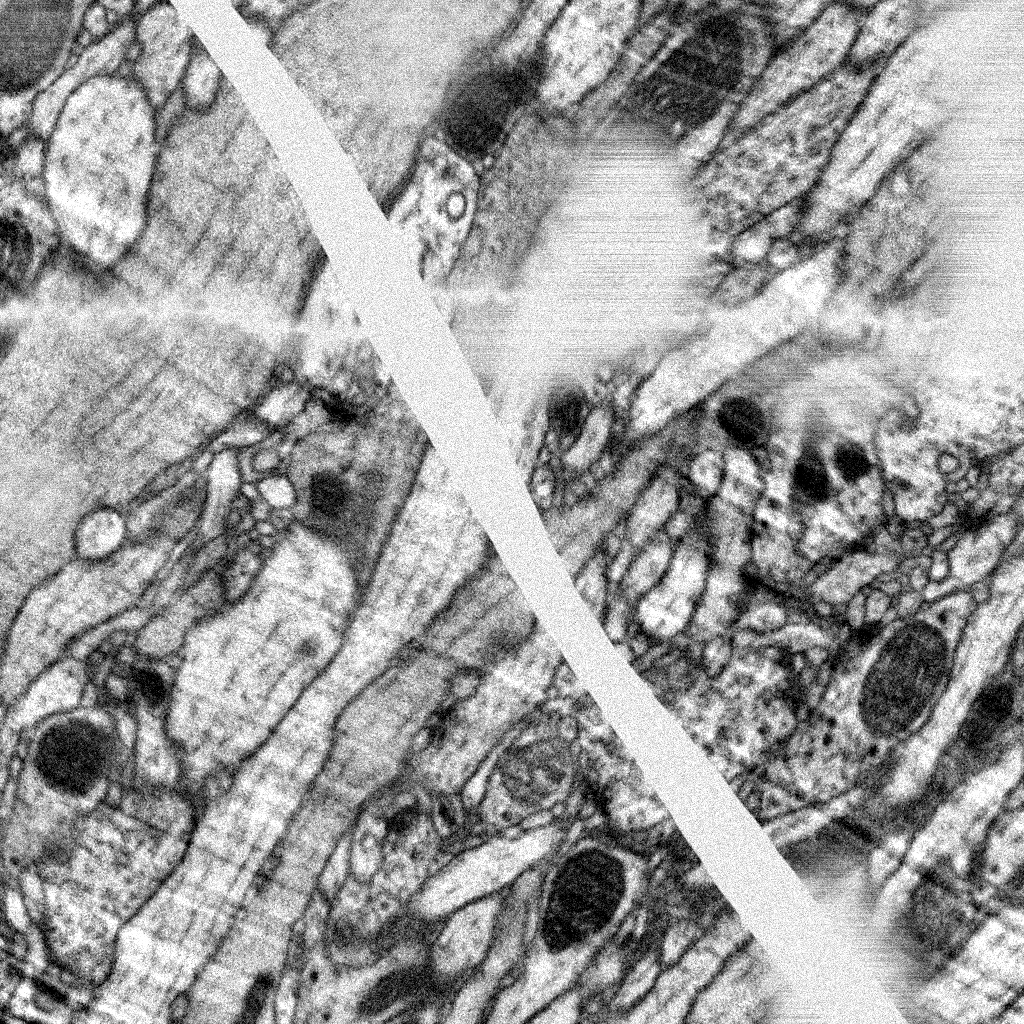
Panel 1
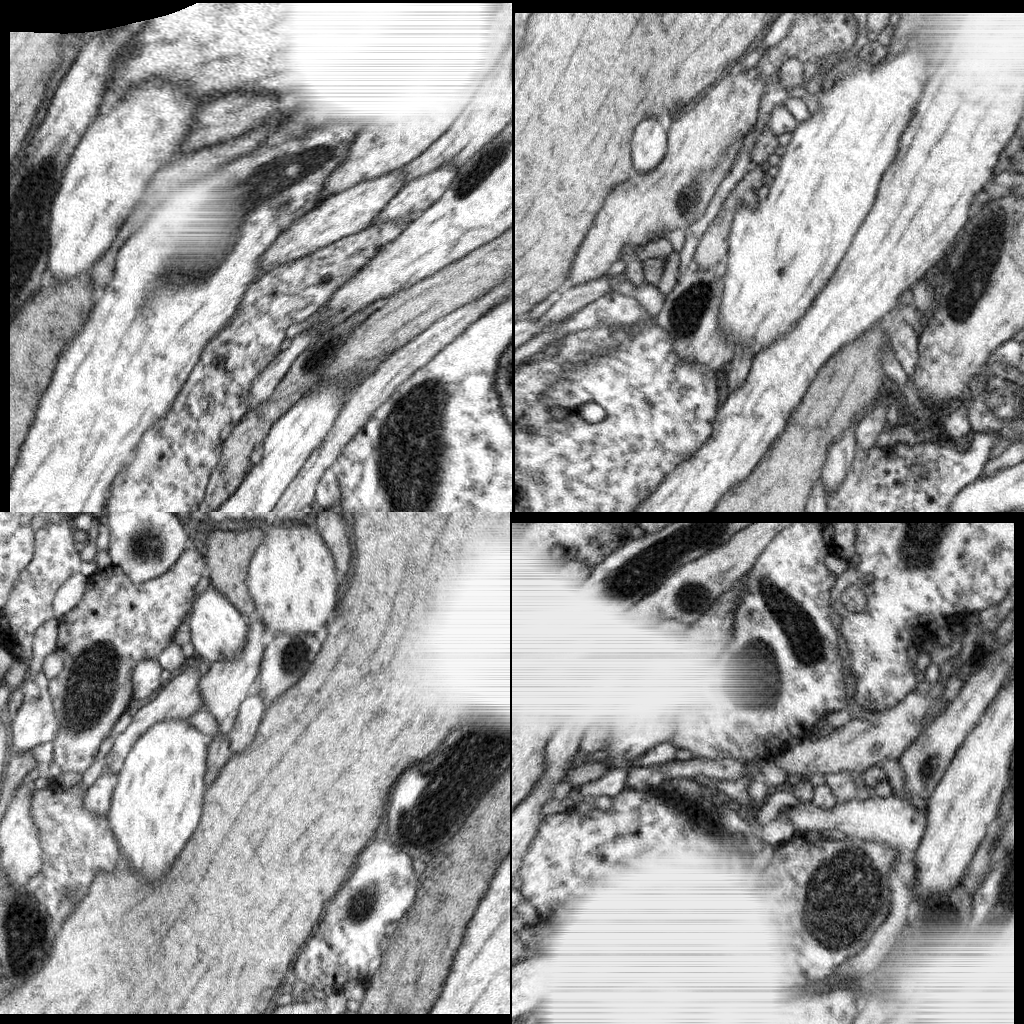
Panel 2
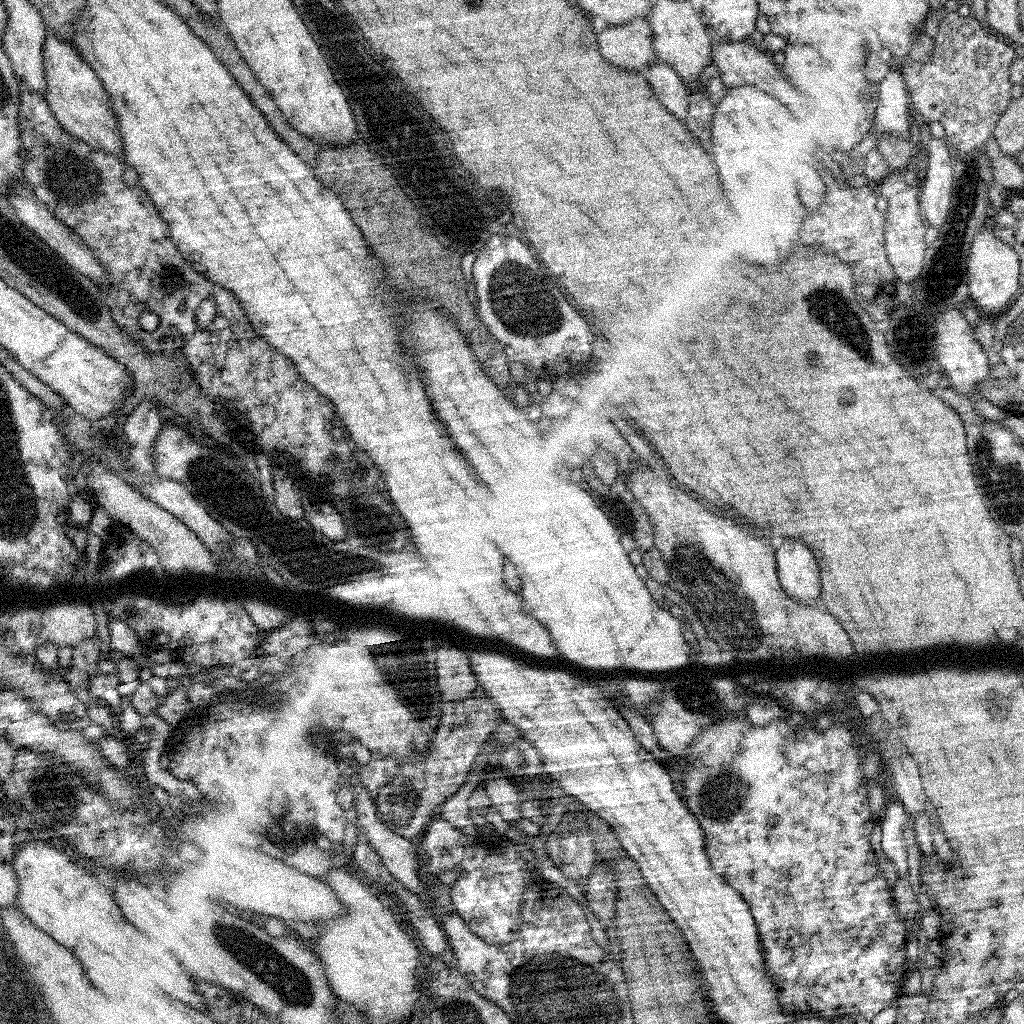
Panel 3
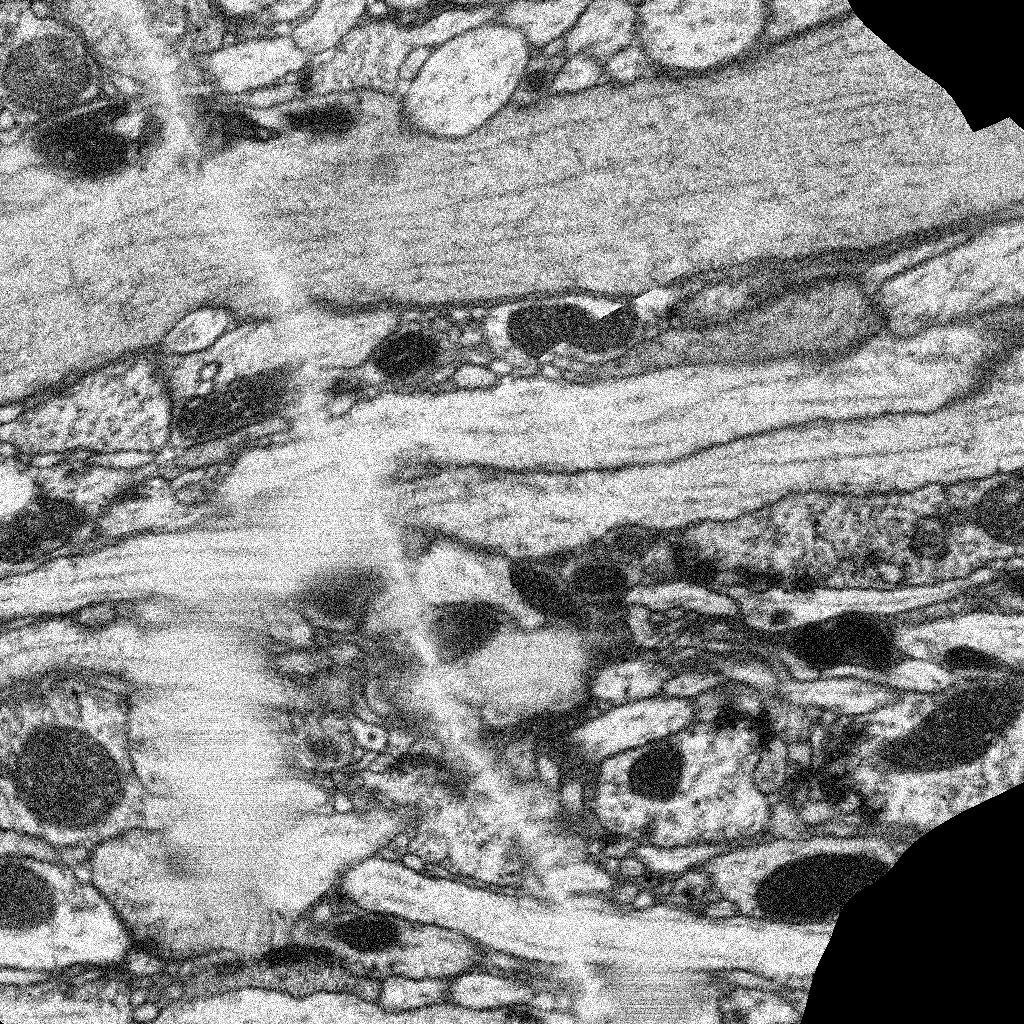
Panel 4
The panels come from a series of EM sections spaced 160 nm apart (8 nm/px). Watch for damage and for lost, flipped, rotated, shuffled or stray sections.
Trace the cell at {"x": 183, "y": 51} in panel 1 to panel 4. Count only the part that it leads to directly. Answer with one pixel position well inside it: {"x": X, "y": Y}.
{"x": 606, "y": 27}

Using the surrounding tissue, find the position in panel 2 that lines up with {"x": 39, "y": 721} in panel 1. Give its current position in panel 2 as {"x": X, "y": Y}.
{"x": 575, "y": 340}

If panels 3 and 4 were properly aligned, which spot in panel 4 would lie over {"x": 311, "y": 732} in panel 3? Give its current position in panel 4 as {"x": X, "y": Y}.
{"x": 421, "y": 762}

